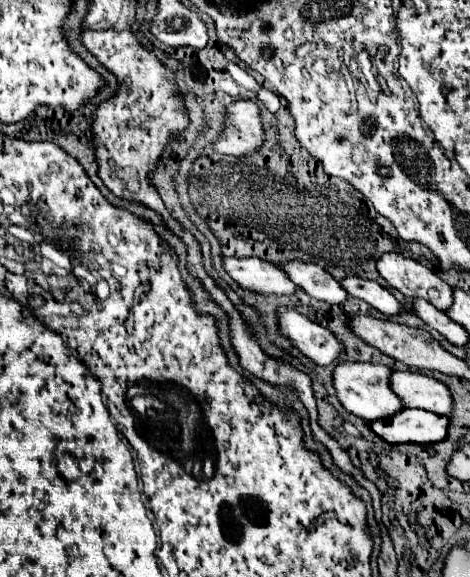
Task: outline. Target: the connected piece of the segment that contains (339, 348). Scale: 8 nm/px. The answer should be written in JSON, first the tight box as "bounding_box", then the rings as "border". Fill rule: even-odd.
{"bounding_box":[279,308,345,366],"border":[[[279,308],[279,324],[293,346],[309,356],[315,364],[327,366],[339,362],[345,346],[329,328],[311,322],[297,310],[289,308]]]}

